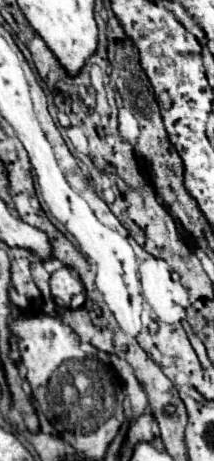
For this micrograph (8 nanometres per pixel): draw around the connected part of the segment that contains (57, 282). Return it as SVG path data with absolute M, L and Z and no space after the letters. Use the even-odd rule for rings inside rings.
M62 267L52 273L50 289L52 289L54 299L60 299L64 305L70 305L72 295L84 291L84 285L82 285L80 277L70 267Z

